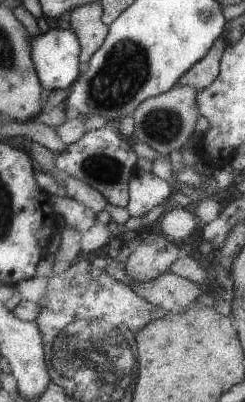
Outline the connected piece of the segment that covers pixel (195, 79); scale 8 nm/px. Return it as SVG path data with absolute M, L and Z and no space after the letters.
M221 38L215 40L213 46L207 51L201 60L198 60L181 79L178 80L179 86L187 85L195 88L198 91L209 86L215 79L218 78L221 70L221 58L225 52L227 43Z

